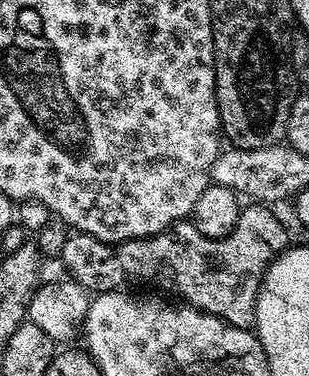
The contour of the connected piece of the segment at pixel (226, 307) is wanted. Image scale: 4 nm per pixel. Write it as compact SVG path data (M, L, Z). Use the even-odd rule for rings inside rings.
M257 201L251 202L249 205L243 206L238 212L238 220L232 229L232 233L228 233L226 239L211 240L202 238L201 235L195 233L193 222L183 221L175 223L173 228L169 231L161 231L158 235L150 235L147 239L127 239L125 243L101 243L96 237L91 235L83 235L81 233L74 233L67 238L63 245L60 262L66 266L66 271L71 280L86 288L90 293L101 293L104 291L121 291L123 289L142 289L138 287L159 287L162 291L167 291L167 296L177 297L183 304L194 307L198 311L206 311L209 315L214 315L218 319L223 319L228 325L241 328L253 328L254 326L254 306L256 305L256 297L258 296L258 287L262 283L262 276L266 274L267 267L274 262L276 256L281 255L288 246L286 240L286 231L282 228L281 223L277 217L273 215L269 206L263 205Z

